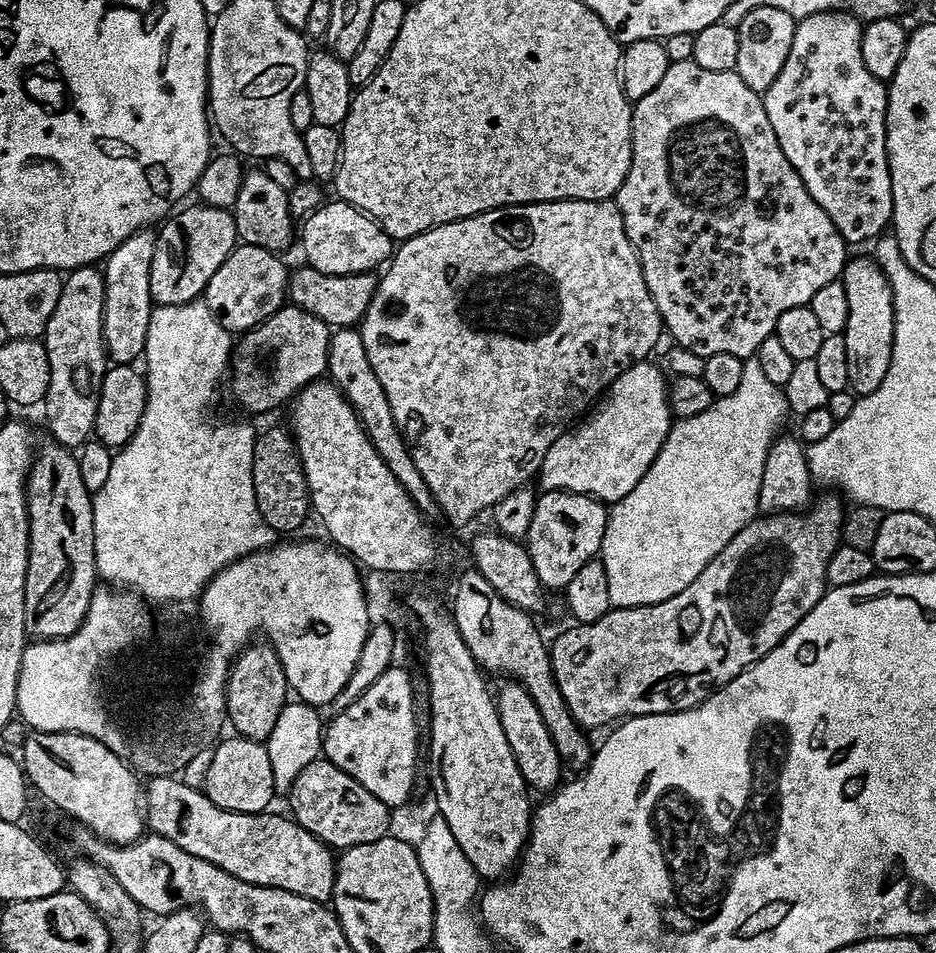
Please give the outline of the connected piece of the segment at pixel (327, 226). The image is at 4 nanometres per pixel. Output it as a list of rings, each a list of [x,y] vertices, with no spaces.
[[[339,198],[329,199],[314,214],[303,220],[298,232],[298,244],[304,247],[307,267],[322,270],[322,274],[358,274],[373,271],[376,263],[387,261],[394,252],[394,241],[372,217],[360,208]]]

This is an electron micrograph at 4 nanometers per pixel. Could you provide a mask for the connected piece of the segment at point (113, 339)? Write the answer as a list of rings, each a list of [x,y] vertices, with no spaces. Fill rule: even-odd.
[[[151,227],[141,228],[130,234],[102,264],[104,273],[104,348],[112,364],[135,365],[144,355],[146,334],[150,330],[153,310],[150,294],[150,266],[154,262],[156,232]]]

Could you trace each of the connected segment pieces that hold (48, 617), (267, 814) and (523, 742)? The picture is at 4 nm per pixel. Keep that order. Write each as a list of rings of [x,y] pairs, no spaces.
[[[48,442],[44,449],[35,453],[32,467],[28,469],[26,481],[26,499],[28,502],[28,565],[26,566],[26,586],[24,587],[24,630],[29,637],[36,640],[61,640],[74,634],[82,626],[86,618],[86,610],[90,606],[92,592],[98,586],[96,555],[94,554],[94,514],[92,513],[93,493],[86,490],[82,482],[82,474],[78,471],[76,456],[61,444]]]
[[[175,775],[154,776],[142,792],[146,824],[155,835],[182,846],[186,854],[202,858],[238,878],[267,888],[290,890],[321,902],[331,901],[337,857],[333,849],[310,834],[295,819],[275,816],[272,810],[231,812],[214,806],[199,787],[176,780]]]
[[[504,682],[500,689],[495,689],[494,699],[498,718],[502,722],[502,731],[506,734],[506,742],[510,742],[510,750],[514,754],[514,762],[518,762],[518,770],[522,770],[522,778],[533,793],[551,793],[561,783],[562,763],[534,698],[530,698],[521,684]]]

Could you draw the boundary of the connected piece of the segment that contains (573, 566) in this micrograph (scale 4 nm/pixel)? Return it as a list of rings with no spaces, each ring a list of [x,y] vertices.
[[[541,491],[536,498],[534,518],[530,518],[530,530],[526,547],[534,572],[545,589],[567,589],[570,578],[586,566],[586,562],[600,556],[600,547],[606,534],[609,509],[603,500],[573,492]]]

